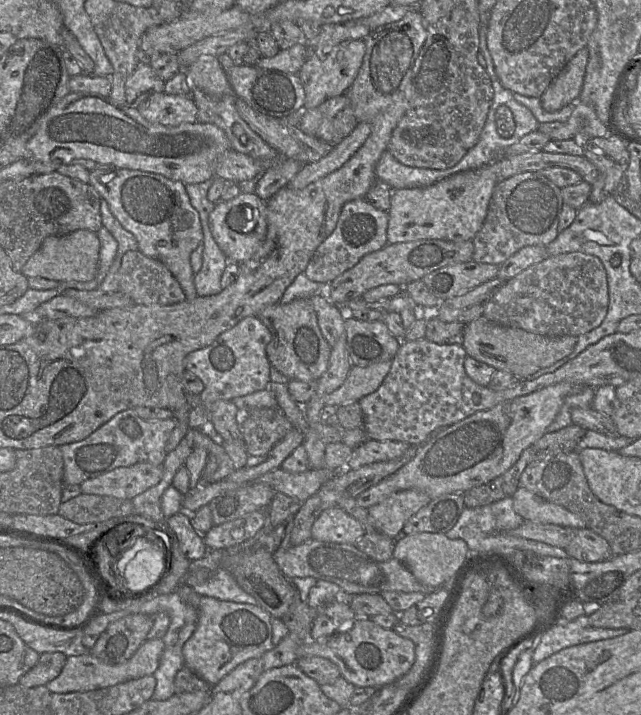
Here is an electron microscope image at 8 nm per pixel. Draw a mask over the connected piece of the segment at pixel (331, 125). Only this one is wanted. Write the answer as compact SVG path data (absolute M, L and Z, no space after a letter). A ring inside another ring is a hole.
M345 94L328 98L317 108L322 113L322 121L316 137L331 145L343 140L358 123Z

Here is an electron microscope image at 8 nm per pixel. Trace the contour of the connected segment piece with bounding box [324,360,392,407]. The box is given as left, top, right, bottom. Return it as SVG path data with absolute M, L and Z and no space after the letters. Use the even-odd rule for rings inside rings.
M387 360L368 366L352 366L343 384L324 396L324 405L338 407L349 402L358 402L373 393L382 384L391 364L391 360Z

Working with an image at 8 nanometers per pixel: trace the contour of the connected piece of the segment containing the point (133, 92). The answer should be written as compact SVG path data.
M140 60L125 83L125 103L133 108L153 92L165 92L163 80L147 60Z

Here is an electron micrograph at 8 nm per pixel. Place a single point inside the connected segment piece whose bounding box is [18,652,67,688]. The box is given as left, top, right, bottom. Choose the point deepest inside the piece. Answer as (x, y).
(49, 666)

